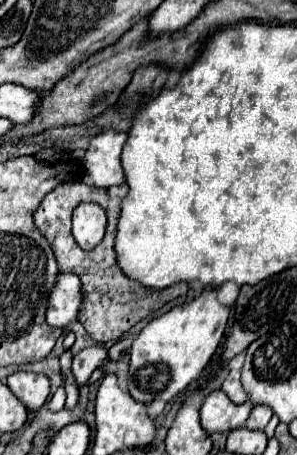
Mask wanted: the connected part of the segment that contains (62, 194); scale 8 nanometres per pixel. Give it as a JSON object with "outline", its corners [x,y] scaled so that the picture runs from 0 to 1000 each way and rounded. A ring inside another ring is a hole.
{"outline":[[[222,402],[222,407],[195,407],[182,420],[168,420],[141,437],[141,446],[128,451],[128,459],[114,468],[114,495],[162,525],[162,534],[189,560],[202,596],[236,596],[269,609],[276,670],[263,684],[263,705],[283,714],[283,723],[323,754],[404,745],[444,714],[458,714],[485,697],[532,684],[552,666],[566,666],[606,648],[626,648],[626,635],[633,635],[626,622],[593,622],[552,640],[505,640],[505,635],[424,613],[424,604],[411,604],[411,596],[397,596],[397,582],[384,582],[391,486],[404,473],[404,446],[424,433],[424,424],[431,424],[424,407],[316,415],[316,411],[290,411],[283,402],[242,402],[242,407]],[[269,442],[316,442],[316,446],[343,451],[343,459],[364,473],[364,499],[357,499],[350,530],[296,556],[263,543],[239,508],[242,468]],[[539,648],[559,648],[559,657]]]}

